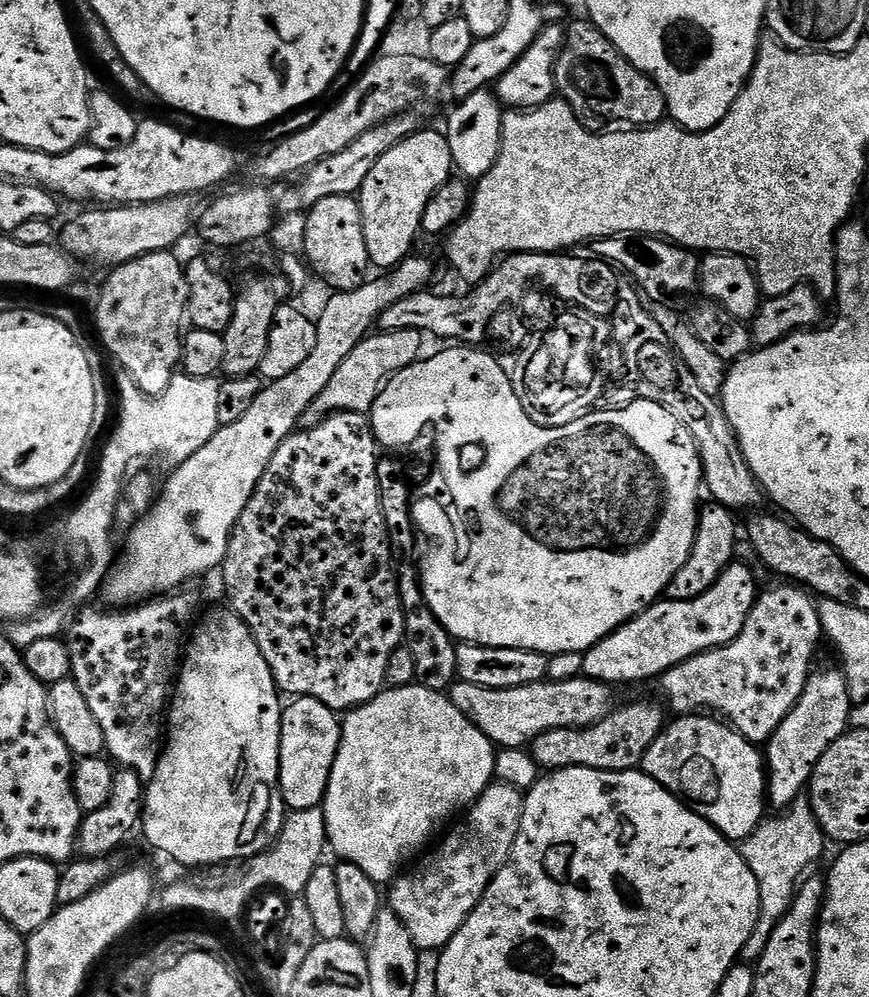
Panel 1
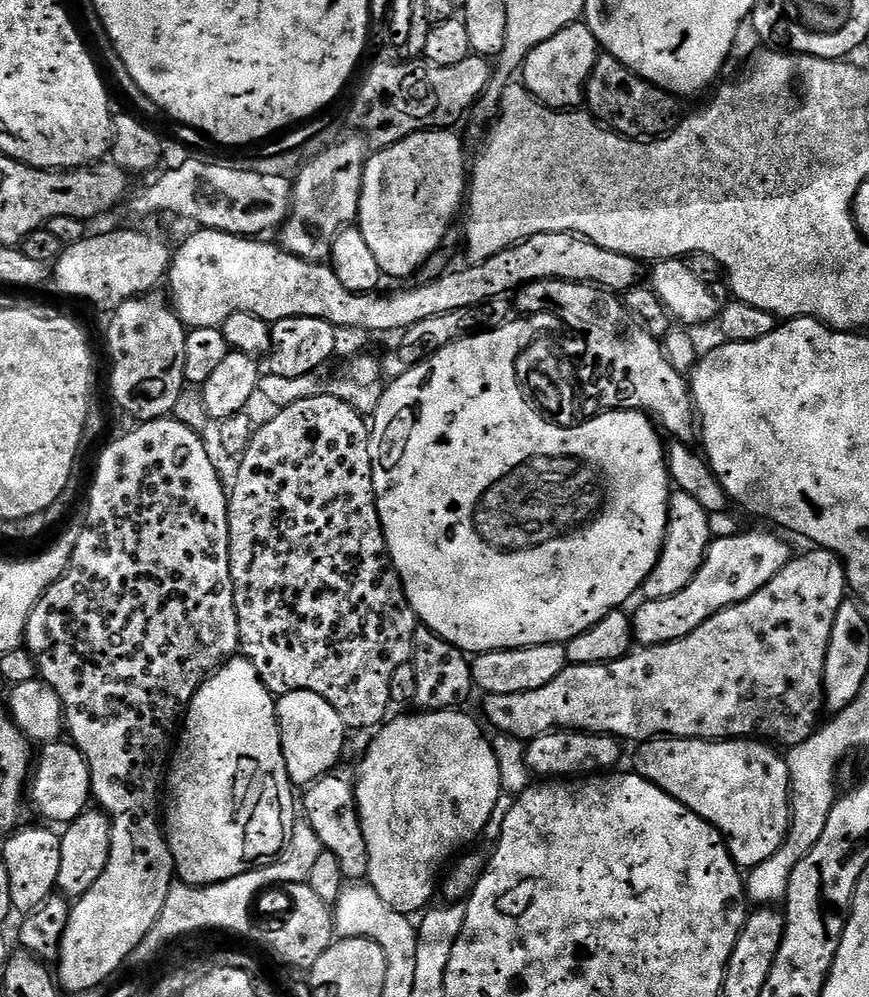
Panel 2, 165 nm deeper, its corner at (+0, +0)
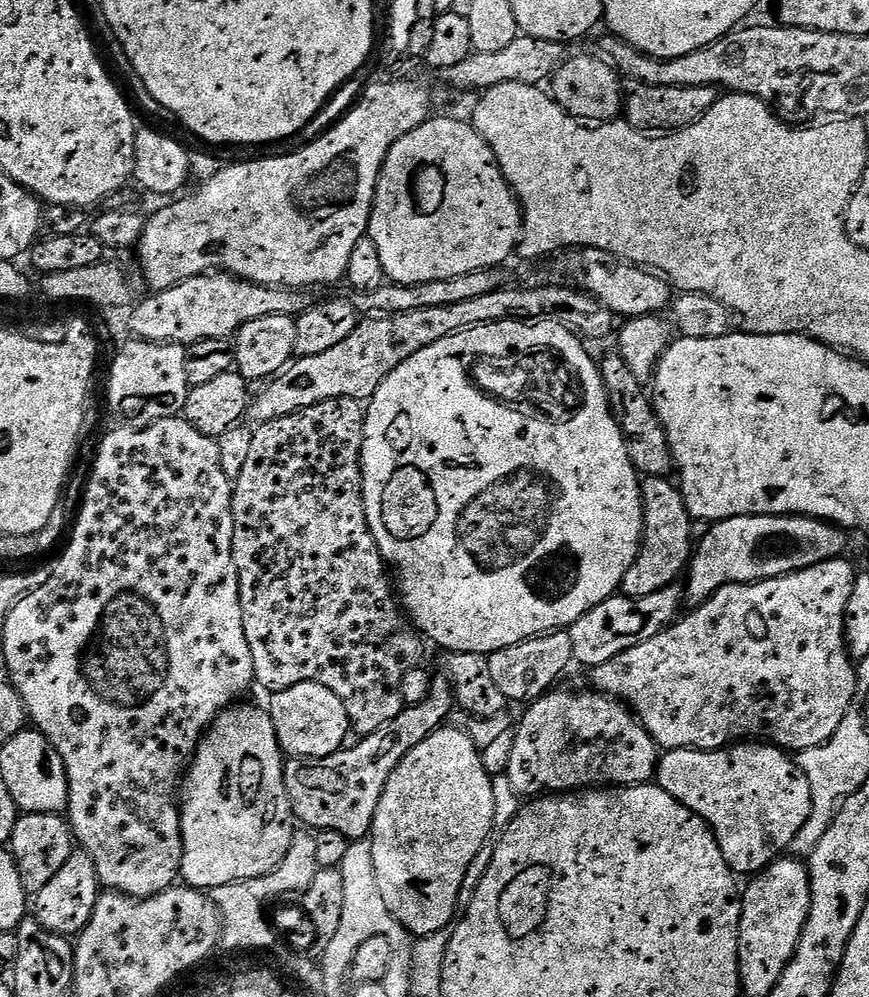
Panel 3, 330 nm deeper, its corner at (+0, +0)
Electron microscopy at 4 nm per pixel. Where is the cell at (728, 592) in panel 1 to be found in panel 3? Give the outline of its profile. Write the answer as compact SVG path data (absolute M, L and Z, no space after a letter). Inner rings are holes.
M735 516L729 520L718 520L713 523L711 530L704 538L698 542L698 547L693 551L690 567L686 572L686 581L688 580L688 592L686 588L686 596L693 601L693 605L699 606L704 604L718 590L722 590L728 584L757 584L760 580L773 580L779 576L785 576L791 572L798 570L806 570L810 566L818 566L818 562L826 562L827 560L838 560L845 555L844 552L848 548L849 533L843 528L836 527L835 524L827 524L824 520L815 520L809 516Z

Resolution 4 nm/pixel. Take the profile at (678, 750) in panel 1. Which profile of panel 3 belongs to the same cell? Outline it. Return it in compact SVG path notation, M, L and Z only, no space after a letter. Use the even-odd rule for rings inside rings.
M740 742L714 752L673 748L661 755L654 780L666 794L708 823L730 870L740 878L763 872L768 865L781 859L812 816L814 797L806 774L785 749L777 748L771 742Z

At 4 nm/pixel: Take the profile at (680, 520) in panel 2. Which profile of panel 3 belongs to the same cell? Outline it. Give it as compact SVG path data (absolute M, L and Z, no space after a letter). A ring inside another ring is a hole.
M650 476L643 481L644 494L644 538L640 542L640 553L620 583L620 592L637 600L646 594L654 594L663 588L671 588L676 579L685 575L694 551L691 534L693 518L684 501L684 493L668 476Z

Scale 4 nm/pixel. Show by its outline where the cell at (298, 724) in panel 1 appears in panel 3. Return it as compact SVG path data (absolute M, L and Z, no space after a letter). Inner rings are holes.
M306 682L271 693L270 699L272 705L267 705L266 710L272 716L281 752L292 758L321 760L345 747L347 740L344 739L350 733L346 706L326 686Z

